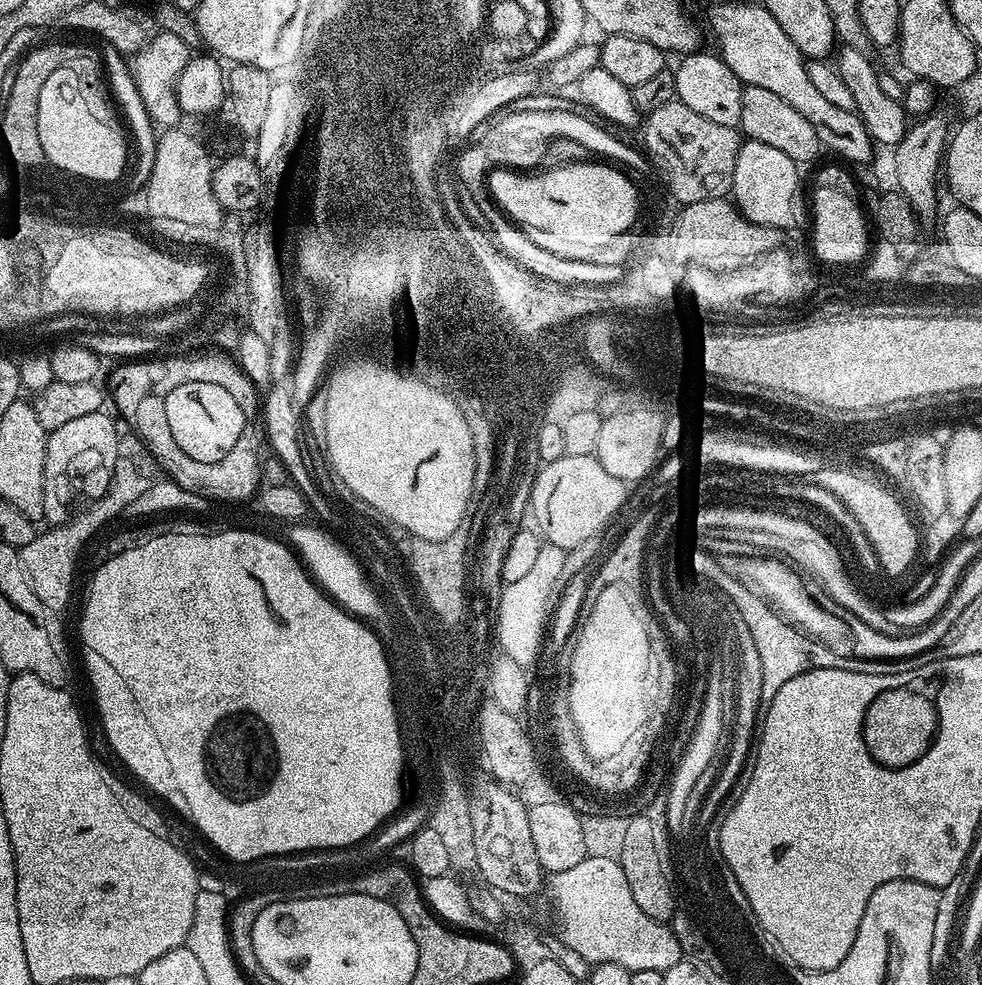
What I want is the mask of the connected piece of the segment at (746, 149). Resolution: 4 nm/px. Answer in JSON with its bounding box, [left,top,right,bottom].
[731,139,806,230]

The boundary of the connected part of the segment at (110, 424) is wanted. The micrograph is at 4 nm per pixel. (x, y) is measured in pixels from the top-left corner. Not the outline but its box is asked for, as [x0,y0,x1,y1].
[44,410,122,525]

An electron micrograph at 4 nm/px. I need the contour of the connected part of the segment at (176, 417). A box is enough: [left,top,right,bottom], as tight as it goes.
[164,382,245,464]

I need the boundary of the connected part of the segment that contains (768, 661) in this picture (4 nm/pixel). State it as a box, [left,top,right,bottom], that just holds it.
[747,600,859,706]

